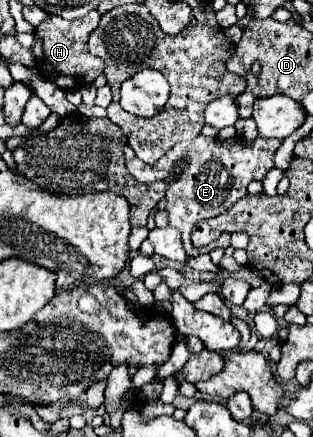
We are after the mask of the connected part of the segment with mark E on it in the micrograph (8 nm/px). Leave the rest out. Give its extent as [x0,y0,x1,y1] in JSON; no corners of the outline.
[127,137,281,257]

